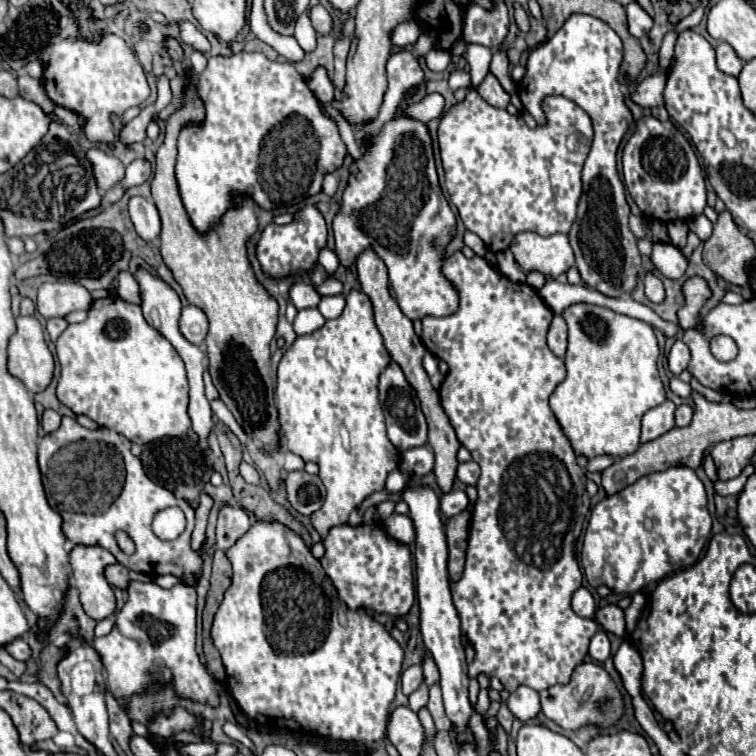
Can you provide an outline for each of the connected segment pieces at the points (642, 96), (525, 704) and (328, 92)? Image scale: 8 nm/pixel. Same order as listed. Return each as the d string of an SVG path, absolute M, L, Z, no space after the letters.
M660 71L658 75L650 75L646 77L630 95L630 99L638 105L644 105L644 107L662 107L664 105L664 99L662 99L662 91L664 91L664 85L666 85L666 75L668 71Z
M520 685L514 693L510 693L506 705L516 719L528 721L528 719L536 717L540 711L540 695L536 689L532 689L528 685Z
M316 69L316 73L310 75L312 79L308 81L308 87L312 89L312 93L322 101L322 103L330 103L334 99L334 85L328 79L324 69Z

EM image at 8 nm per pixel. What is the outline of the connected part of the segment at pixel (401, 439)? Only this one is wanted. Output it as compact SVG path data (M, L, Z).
M390 363L388 369L380 375L380 403L386 417L388 439L400 453L412 447L424 447L428 443L428 427L424 413L420 409L420 399L416 397L416 391L406 383L404 373L396 363Z

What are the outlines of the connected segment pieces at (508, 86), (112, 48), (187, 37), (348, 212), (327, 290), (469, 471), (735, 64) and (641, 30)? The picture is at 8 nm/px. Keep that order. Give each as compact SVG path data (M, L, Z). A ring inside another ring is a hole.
M496 51L494 57L492 57L492 63L490 63L490 73L496 75L496 79L502 83L502 87L506 92L510 92L513 95L513 81L510 73L508 73L508 55L504 51Z
M102 33L98 43L82 37L68 37L54 43L44 65L42 85L56 105L84 117L84 133L90 143L110 147L118 139L112 117L122 117L126 109L144 103L150 95L150 87L136 51L128 49L126 41L112 33Z
M184 21L184 23L178 23L178 27L180 27L180 33L182 33L184 43L196 47L198 51L208 51L208 49L210 49L208 39L206 39L206 37L204 37L204 35L202 35L202 33L192 25L192 23Z
M398 115L396 119L388 121L372 139L372 145L362 153L362 157L350 167L350 181L348 181L348 189L344 191L342 195L342 205L340 205L340 213L334 217L334 237L336 237L336 255L340 259L342 265L346 267L352 267L356 257L366 249L366 247L372 247L380 257L382 261L386 263L388 267L388 277L390 277L390 285L396 293L396 301L402 309L402 313L408 317L408 319L422 319L426 315L434 315L434 317L444 317L444 315L450 315L458 309L458 293L456 289L450 285L450 281L442 275L440 267L442 267L442 249L446 247L446 243L454 237L454 231L456 231L456 219L454 219L454 213L448 205L448 201L444 199L442 191L440 191L440 183L438 183L438 175L436 175L436 165L434 165L434 155L432 155L432 141L430 141L430 135L428 135L428 129L424 123L416 121L416 119L410 119L410 117L404 117L404 115ZM378 235L382 237L388 237L390 241L378 241Z
M330 275L320 287L318 287L320 295L340 295L342 293L342 281L338 281L334 275Z
M474 461L460 463L460 465L458 465L456 479L458 479L458 481L462 481L464 485L476 485L478 477L480 477L480 467L478 467Z
M720 43L716 47L716 61L718 61L718 69L732 75L732 77L738 77L740 69L744 65L740 61L740 57L736 57L736 51L728 43Z
M638 3L626 5L626 15L628 15L628 31L630 31L630 35L640 39L640 37L644 37L650 31L652 19Z

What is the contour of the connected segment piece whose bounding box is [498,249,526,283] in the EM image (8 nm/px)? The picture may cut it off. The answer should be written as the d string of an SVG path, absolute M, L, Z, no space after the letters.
M510 249L498 253L498 269L500 269L500 273L504 273L508 279L512 279L516 283L524 283L526 281L526 273L518 269L518 265L516 265Z

